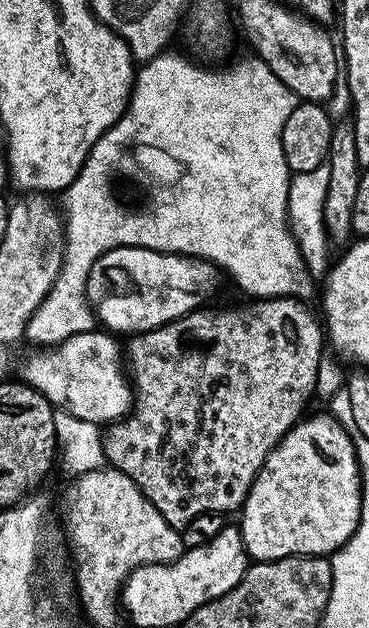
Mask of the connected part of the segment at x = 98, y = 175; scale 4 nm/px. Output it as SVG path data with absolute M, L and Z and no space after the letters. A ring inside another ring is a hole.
M171 53L153 56L138 67L126 112L99 137L97 144L93 144L79 175L62 191L61 214L65 219L63 263L45 300L41 300L27 321L25 338L32 342L32 347L59 346L69 340L69 336L96 329L95 311L87 302L87 277L95 261L113 248L144 246L162 254L206 258L220 271L227 273L228 270L232 280L255 300L307 300L311 294L311 274L323 276L329 269L329 239L323 229L329 168L324 164L313 168L313 172L301 172L291 178L281 144L283 125L297 104L295 93L285 88L271 69L254 56L233 63L228 70L206 70L183 54ZM135 166L151 177L147 182L151 214L147 210L126 206L115 195L111 181L118 174L123 178L133 177Z

